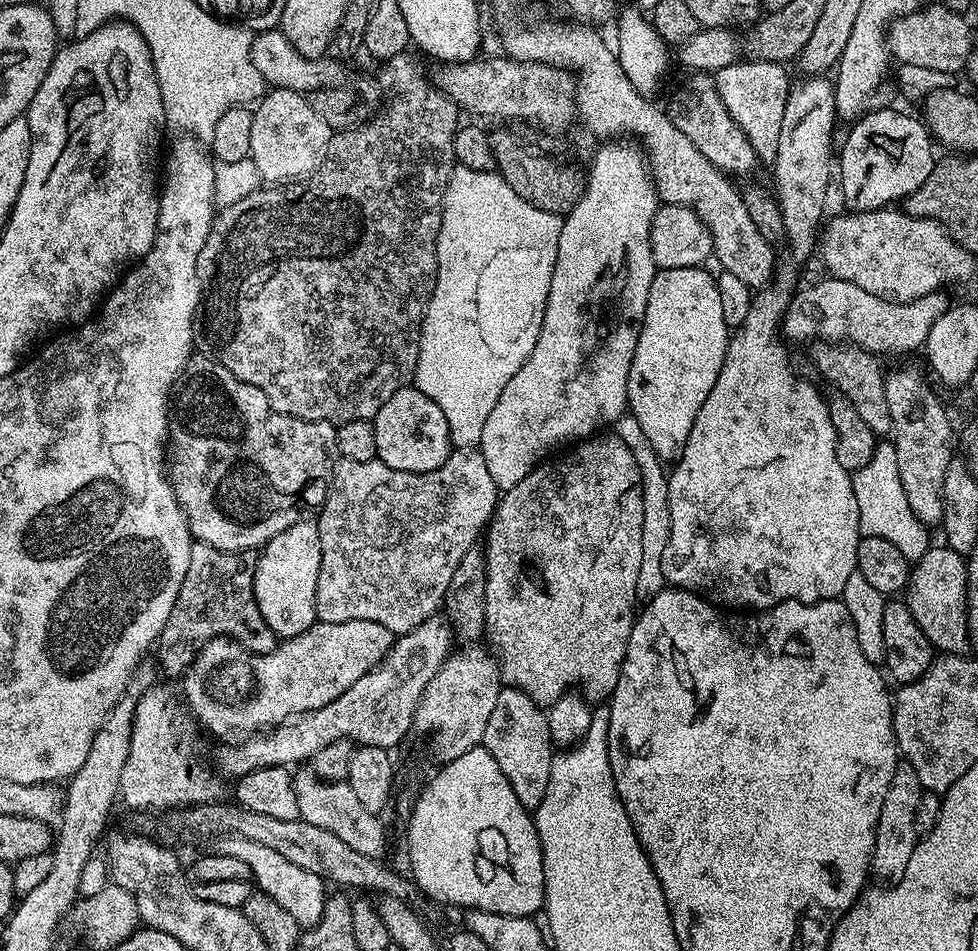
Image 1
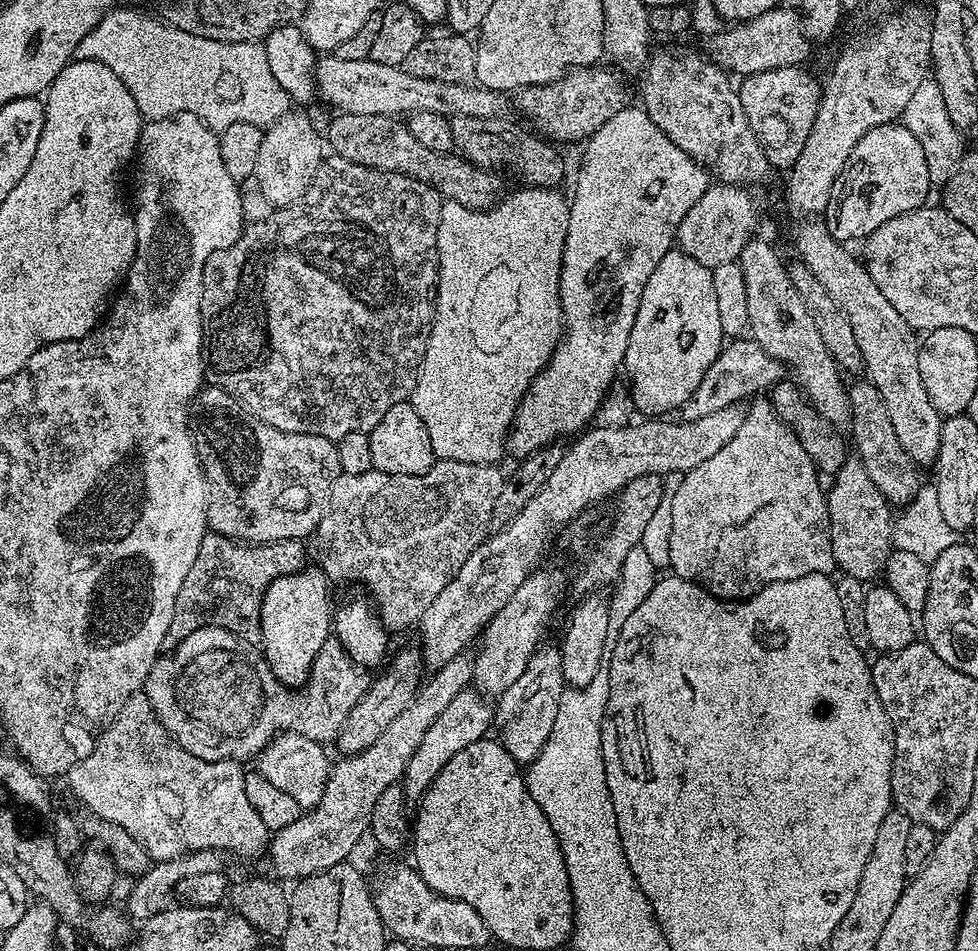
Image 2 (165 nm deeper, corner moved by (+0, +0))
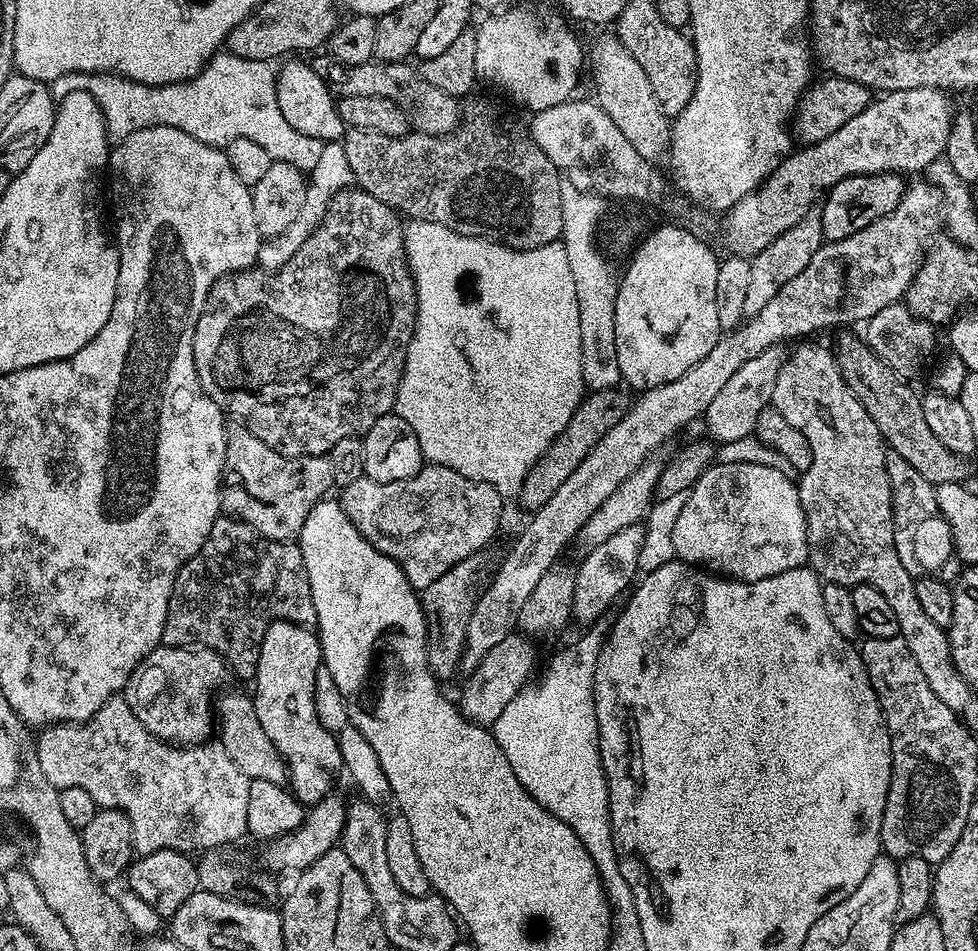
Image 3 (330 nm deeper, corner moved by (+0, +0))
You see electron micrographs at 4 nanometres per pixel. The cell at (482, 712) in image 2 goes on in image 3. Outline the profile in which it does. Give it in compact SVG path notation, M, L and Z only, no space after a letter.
M512 633L491 648L480 664L465 677L458 707L468 719L481 726L491 726L498 714L510 706L513 698L529 683L528 675L536 664L536 648L532 644L535 643L529 637Z

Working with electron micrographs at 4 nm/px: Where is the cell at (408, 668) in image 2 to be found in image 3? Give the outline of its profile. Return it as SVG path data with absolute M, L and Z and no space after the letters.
M479 559L463 560L455 564L442 578L430 582L422 589L420 604L424 607L424 617L428 627L428 664L437 681L445 682L455 673L459 673L460 660L463 657L466 642L467 623L470 621L472 608L478 597L475 588L476 575L480 572Z

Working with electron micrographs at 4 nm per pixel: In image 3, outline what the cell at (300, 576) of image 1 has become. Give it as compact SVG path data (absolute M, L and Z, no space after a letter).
M276 620L266 630L258 654L254 677L256 689L250 692L266 738L274 742L288 765L287 783L301 804L311 806L333 791L332 783L344 767L337 733L326 730L316 709L316 675L322 666L320 637L311 627L289 620Z

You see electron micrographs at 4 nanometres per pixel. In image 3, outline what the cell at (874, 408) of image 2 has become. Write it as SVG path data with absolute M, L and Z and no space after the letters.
M886 451L886 478L890 478L892 495L892 533L894 550L898 550L898 562L914 578L943 573L948 563L953 563L952 531L946 518L940 515L936 485L926 482L902 454Z

